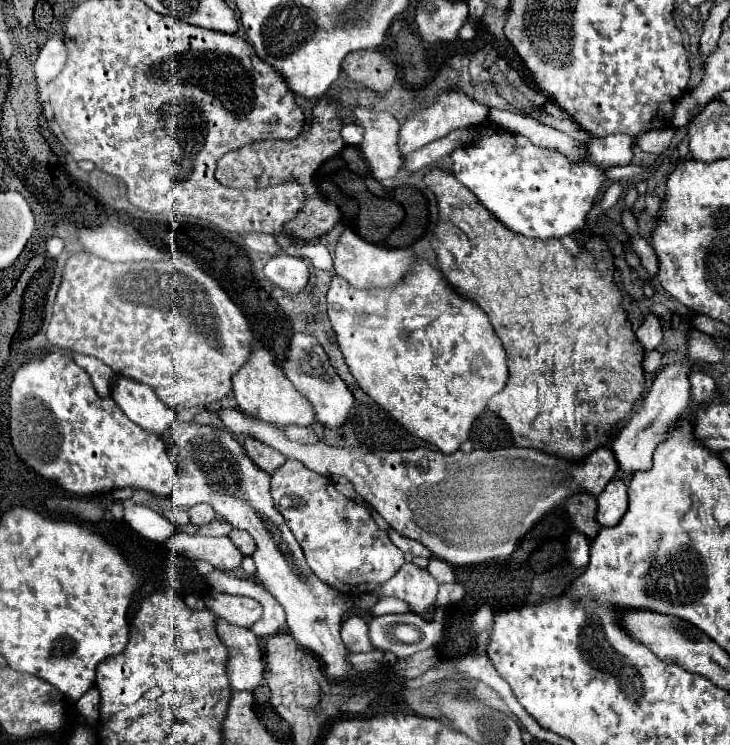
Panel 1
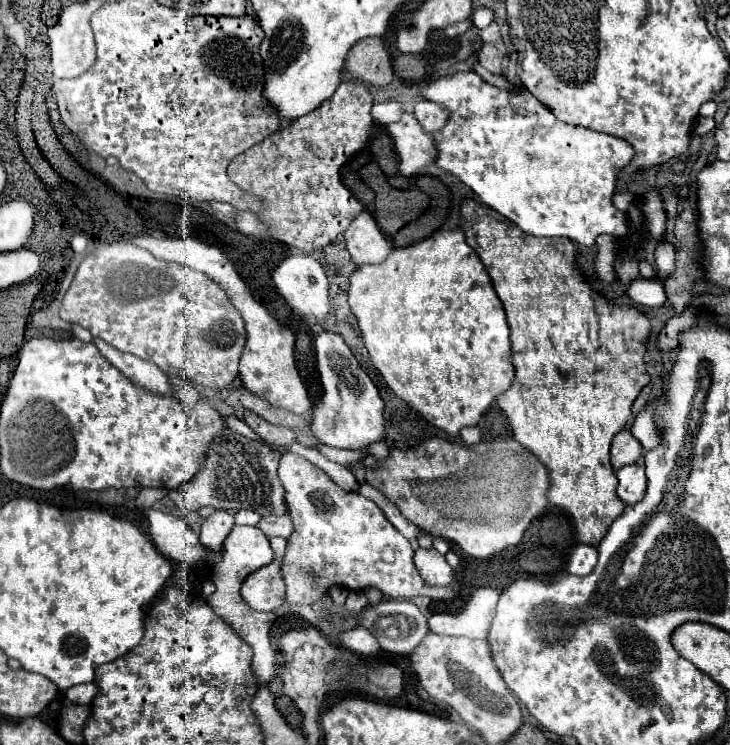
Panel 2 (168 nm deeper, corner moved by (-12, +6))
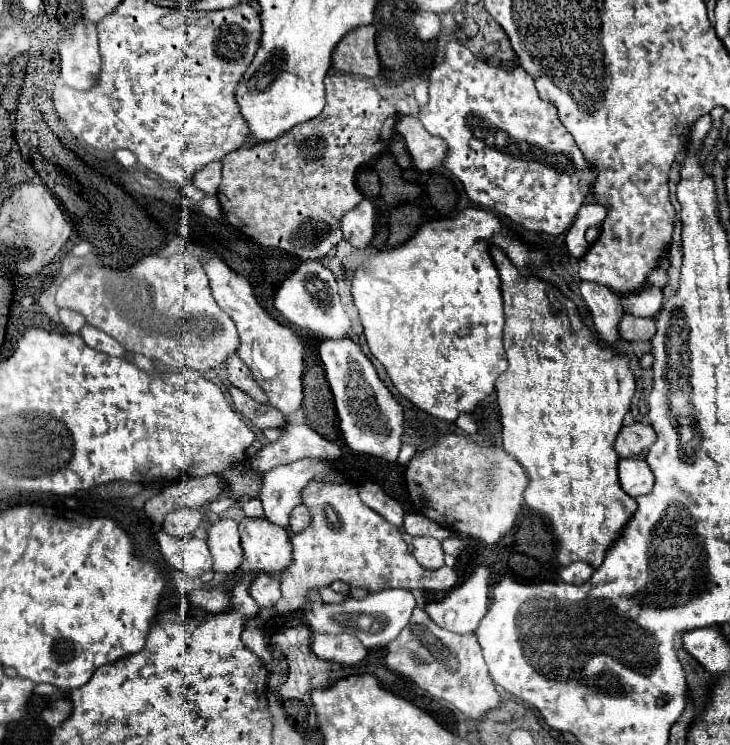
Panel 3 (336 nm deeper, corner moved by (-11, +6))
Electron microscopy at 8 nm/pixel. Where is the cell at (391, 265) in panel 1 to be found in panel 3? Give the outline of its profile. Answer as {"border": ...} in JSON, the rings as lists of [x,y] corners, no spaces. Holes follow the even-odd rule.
{"border":[[[363,199],[355,209],[351,209],[341,219],[341,231],[343,237],[355,245],[369,249],[371,241],[375,237],[375,207],[369,199]]]}

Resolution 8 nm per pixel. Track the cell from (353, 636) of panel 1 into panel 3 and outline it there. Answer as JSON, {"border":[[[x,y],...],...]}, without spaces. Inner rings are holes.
{"border":[[[349,633],[313,637],[313,653],[323,661],[335,661],[341,665],[357,665],[367,655],[359,639]]]}

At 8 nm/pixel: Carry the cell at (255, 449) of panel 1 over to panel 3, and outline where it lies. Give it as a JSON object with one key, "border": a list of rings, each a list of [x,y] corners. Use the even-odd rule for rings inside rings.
{"border":[[[229,387],[229,395],[233,399],[233,405],[239,413],[243,413],[257,429],[279,429],[285,419],[283,419],[283,413],[279,413],[279,409],[275,409],[273,405],[265,405],[265,403],[259,403],[255,401],[251,395],[243,393],[241,389],[237,387]]]}

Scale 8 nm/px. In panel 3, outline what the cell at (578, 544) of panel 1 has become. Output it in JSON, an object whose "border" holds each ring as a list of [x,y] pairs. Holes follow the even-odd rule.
{"border":[[[577,561],[577,563],[571,563],[567,567],[561,567],[559,569],[559,575],[565,583],[573,583],[573,585],[583,585],[585,581],[591,579],[593,575],[593,567],[583,563],[583,561]]]}

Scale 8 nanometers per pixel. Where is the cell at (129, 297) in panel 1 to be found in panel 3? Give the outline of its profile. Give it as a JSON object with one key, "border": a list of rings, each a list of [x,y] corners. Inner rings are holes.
{"border":[[[189,251],[171,257],[147,255],[131,269],[105,269],[87,265],[79,267],[59,287],[57,305],[79,311],[87,323],[111,335],[127,351],[143,353],[152,360],[158,371],[173,371],[181,367],[189,367],[193,371],[209,371],[223,365],[225,359],[239,347],[235,323],[215,303],[205,269],[201,261]]]}

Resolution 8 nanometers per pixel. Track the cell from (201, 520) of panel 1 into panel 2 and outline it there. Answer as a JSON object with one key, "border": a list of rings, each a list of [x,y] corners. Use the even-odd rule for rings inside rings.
{"border":[[[216,509],[210,517],[204,519],[202,531],[200,531],[200,541],[204,547],[210,547],[212,551],[222,549],[222,541],[234,527],[234,517],[228,511]]]}

